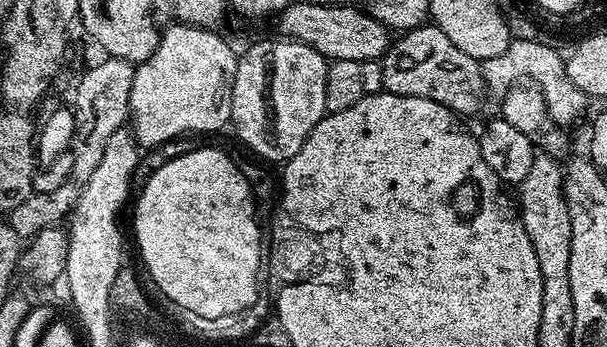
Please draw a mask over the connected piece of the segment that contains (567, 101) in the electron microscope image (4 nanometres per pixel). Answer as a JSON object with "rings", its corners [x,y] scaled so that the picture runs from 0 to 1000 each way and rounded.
{"rings":[[[842,115],[840,130],[824,159],[814,161],[807,173],[794,182],[794,213],[799,222],[802,259],[817,280],[827,280],[842,248],[858,228],[873,231],[883,245],[895,271],[895,285],[901,303],[901,317],[911,352],[923,366],[934,366],[949,352],[962,326],[972,285],[965,268],[954,259],[952,251],[932,216],[932,182],[928,156],[919,153],[914,133],[903,127],[883,124],[880,115]]]}

